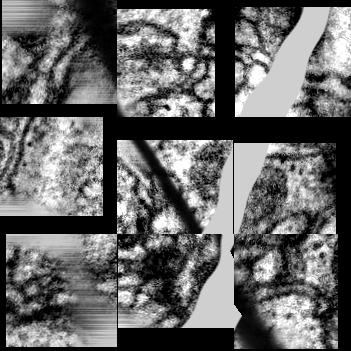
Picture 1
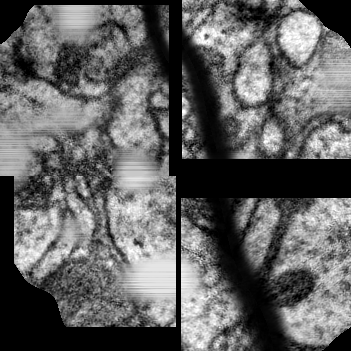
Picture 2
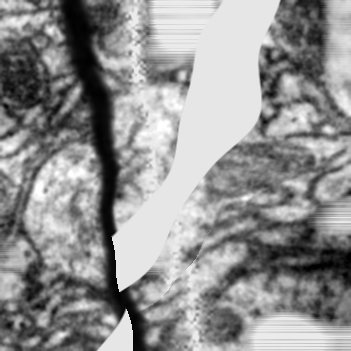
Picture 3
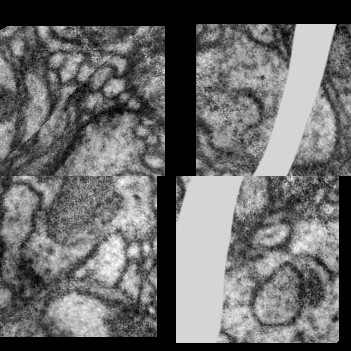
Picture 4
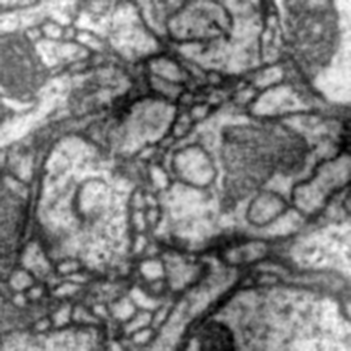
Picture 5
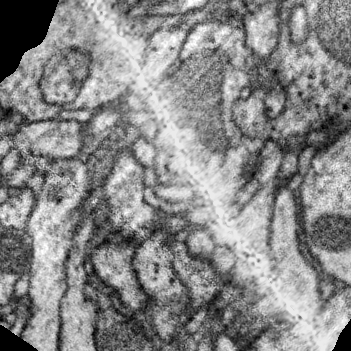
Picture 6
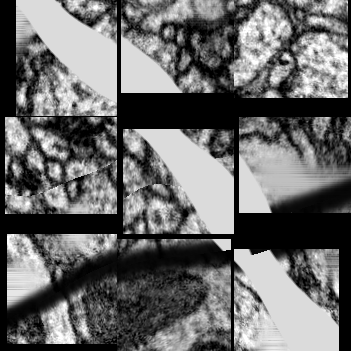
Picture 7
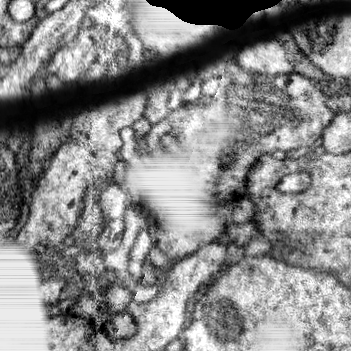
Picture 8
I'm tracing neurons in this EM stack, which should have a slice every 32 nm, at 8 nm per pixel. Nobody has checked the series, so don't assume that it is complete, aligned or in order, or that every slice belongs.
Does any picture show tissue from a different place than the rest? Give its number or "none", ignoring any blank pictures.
7

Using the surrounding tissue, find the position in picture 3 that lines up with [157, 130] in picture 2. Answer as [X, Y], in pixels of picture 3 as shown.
[130, 132]

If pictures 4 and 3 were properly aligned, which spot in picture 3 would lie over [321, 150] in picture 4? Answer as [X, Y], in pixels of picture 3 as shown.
[75, 154]

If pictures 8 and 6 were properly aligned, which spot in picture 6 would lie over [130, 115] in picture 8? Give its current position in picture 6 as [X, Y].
[136, 183]

